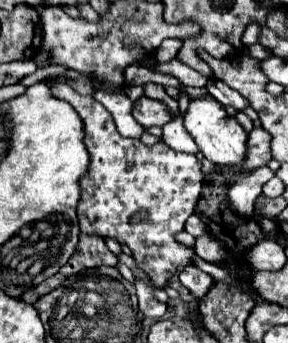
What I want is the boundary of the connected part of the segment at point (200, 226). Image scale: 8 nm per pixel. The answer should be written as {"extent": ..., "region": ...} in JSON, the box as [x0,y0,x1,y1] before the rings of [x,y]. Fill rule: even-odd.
{"extent":[184,215,208,237],"region":[[[192,215],[192,217],[188,217],[188,221],[184,223],[184,231],[188,231],[190,235],[194,235],[194,237],[198,237],[198,233],[208,233],[208,229],[206,229],[206,225],[202,223],[202,219],[200,217],[196,217],[196,215]]]}

